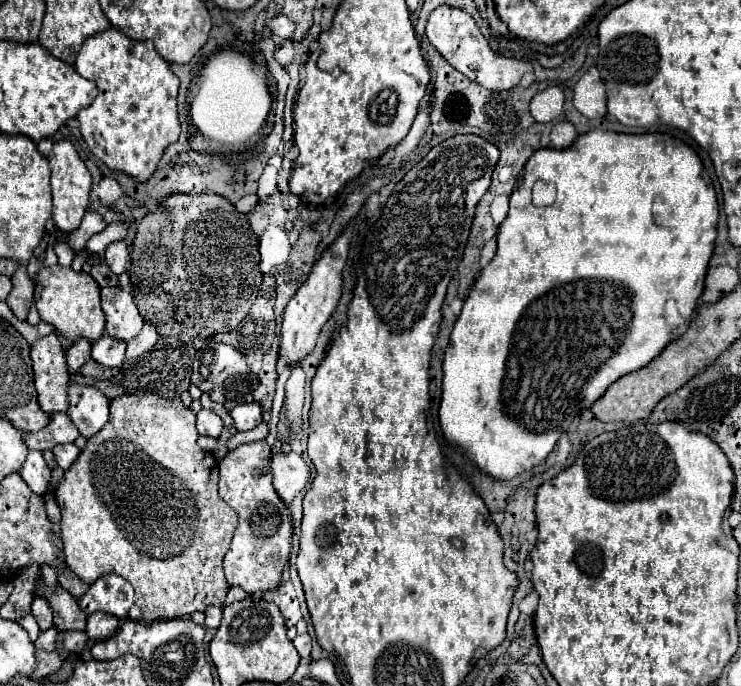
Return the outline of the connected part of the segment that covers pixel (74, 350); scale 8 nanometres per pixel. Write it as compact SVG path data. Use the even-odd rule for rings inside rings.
M78 340L72 344L66 352L68 358L68 372L70 376L78 376L80 368L90 360L90 342L88 340Z

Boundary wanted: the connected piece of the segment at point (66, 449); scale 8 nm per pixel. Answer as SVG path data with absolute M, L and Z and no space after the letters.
M60 444L56 446L54 450L54 458L56 458L56 464L62 468L62 470L68 470L72 466L72 462L78 458L80 450L74 446L74 444Z

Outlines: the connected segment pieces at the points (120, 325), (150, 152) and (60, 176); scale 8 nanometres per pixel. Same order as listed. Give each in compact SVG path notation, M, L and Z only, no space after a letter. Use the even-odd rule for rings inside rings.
M102 288L102 310L106 314L106 334L130 342L144 326L144 320L130 292L122 288Z
M110 28L88 38L78 52L76 72L98 86L96 100L78 114L82 138L88 150L110 170L124 172L138 182L148 182L164 150L178 140L176 114L178 78L160 58L152 42L134 42L124 32Z
M60 140L60 142L54 144L54 148L48 156L48 162L50 162L50 168L52 168L52 176L50 176L52 198L54 198L52 220L56 222L56 226L62 232L72 232L74 228L80 226L82 216L84 216L86 206L88 206L88 196L90 196L90 188L92 188L90 172L88 172L86 164L80 160L78 152L74 150L74 146L68 140Z

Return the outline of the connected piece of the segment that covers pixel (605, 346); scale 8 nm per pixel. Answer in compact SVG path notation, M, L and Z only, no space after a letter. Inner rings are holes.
M594 128L580 134L570 148L554 150L540 148L528 158L524 172L510 194L510 210L506 220L498 228L498 252L494 260L482 270L474 282L464 308L454 324L450 344L444 354L444 386L440 402L440 426L444 438L456 444L466 456L484 472L498 480L512 480L524 470L540 464L556 446L558 438L568 432L574 418L590 408L606 388L620 376L640 370L650 364L676 336L682 336L690 324L690 318L698 306L698 298L704 290L704 278L708 262L714 252L714 240L718 232L718 200L710 174L702 166L698 154L682 140L670 134L618 134L604 128ZM536 180L556 182L558 198L552 206L538 208L532 204L532 186Z

